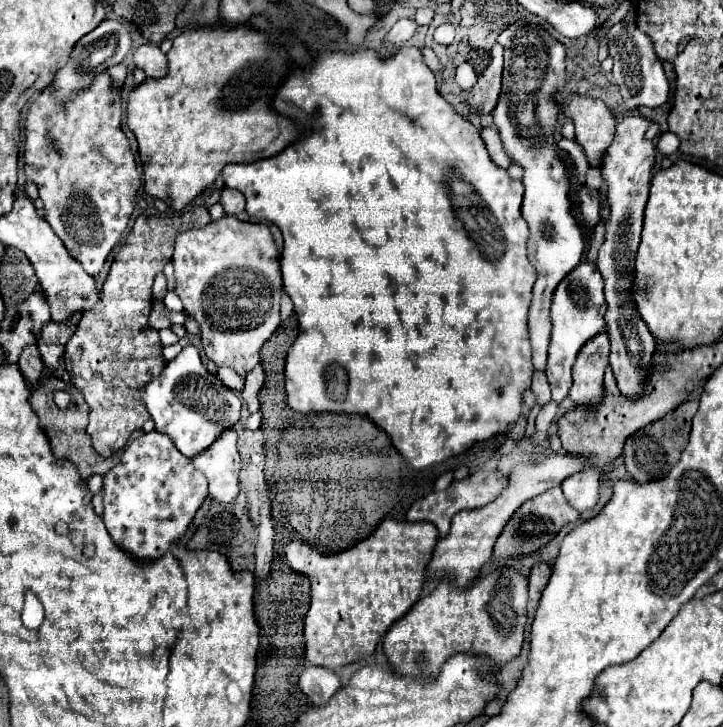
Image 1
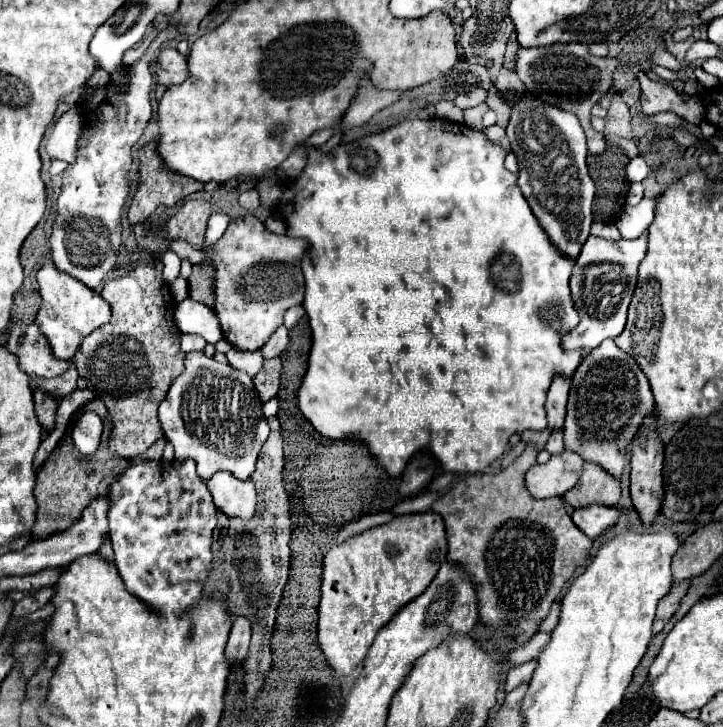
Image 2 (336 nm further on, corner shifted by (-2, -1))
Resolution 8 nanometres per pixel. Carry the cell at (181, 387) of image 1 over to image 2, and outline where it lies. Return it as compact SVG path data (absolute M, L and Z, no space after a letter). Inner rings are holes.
M190 352L184 372L174 378L166 400L158 410L166 440L174 446L174 458L192 458L200 478L210 478L218 470L234 472L236 478L250 478L270 428L262 414L262 402L252 380L228 364L218 364L204 352Z

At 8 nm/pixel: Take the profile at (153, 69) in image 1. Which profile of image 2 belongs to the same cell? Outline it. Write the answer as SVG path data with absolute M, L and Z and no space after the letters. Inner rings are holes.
M164 48L160 52L160 58L156 62L156 78L164 86L174 86L182 84L188 78L188 68L186 68L186 58L180 56L172 48Z

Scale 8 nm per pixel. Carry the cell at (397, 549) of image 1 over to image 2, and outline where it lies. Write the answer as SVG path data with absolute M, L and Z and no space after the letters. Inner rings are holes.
M436 512L404 514L394 518L390 524L382 524L364 530L338 546L330 546L322 564L322 586L320 586L320 608L318 608L318 646L324 652L330 668L336 674L350 674L360 666L372 646L378 630L410 600L420 596L434 580L442 558L448 552L446 532L442 516Z

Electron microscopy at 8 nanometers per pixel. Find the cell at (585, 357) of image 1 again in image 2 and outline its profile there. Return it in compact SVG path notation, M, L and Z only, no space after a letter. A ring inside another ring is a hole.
M604 340L598 348L594 348L594 352L584 356L578 372L572 376L564 422L564 446L620 478L628 444L652 410L654 396L640 366L632 356L620 350L614 340Z

